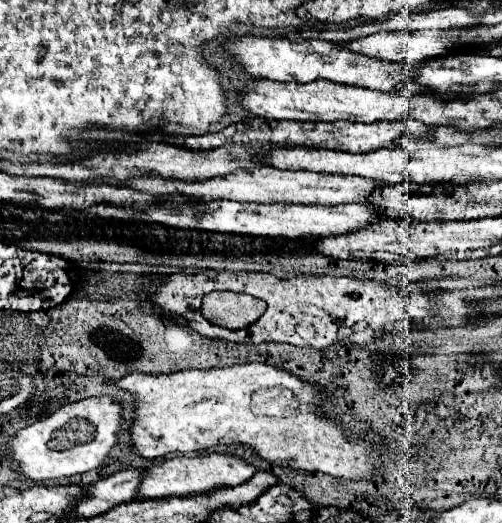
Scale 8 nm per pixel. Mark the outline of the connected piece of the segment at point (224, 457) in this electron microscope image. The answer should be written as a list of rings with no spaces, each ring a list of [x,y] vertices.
[[[209,452],[199,456],[177,456],[171,460],[165,460],[159,466],[153,466],[147,470],[139,494],[143,500],[147,498],[163,498],[163,496],[189,496],[199,492],[209,492],[219,486],[237,486],[249,480],[257,468],[247,462],[243,456],[229,454],[229,452]]]

